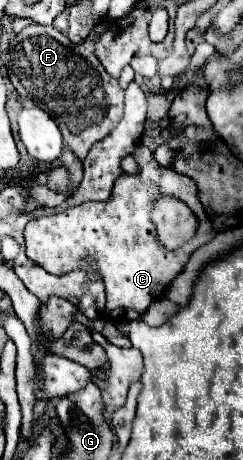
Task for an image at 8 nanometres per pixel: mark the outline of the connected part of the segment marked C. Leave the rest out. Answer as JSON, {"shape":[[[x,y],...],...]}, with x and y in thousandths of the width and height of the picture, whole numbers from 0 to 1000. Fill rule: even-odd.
{"shape":[[[568,313],[543,330],[576,374],[502,378],[444,439],[354,439],[321,452],[280,452],[255,465],[173,470],[132,478],[107,500],[107,557],[206,596],[272,596],[329,583],[321,557],[370,557],[436,617],[436,683],[465,698],[551,696],[601,670],[667,648],[708,609],[757,587],[790,548],[881,517],[856,465],[823,443],[823,413],[790,387],[642,357],[617,322]],[[642,417],[733,426],[815,474],[815,500],[790,522],[733,543],[675,543],[642,522],[642,500],[609,478],[609,443]]]}

